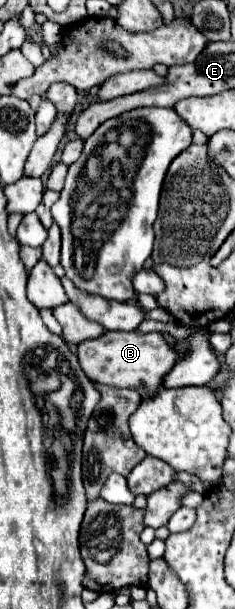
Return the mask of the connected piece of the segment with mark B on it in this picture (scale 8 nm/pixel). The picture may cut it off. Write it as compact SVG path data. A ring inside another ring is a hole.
M104 332L102 338L86 340L78 344L78 360L82 370L92 382L108 384L116 388L138 388L140 384L150 386L150 394L156 392L162 378L178 362L180 354L162 338L160 332Z

